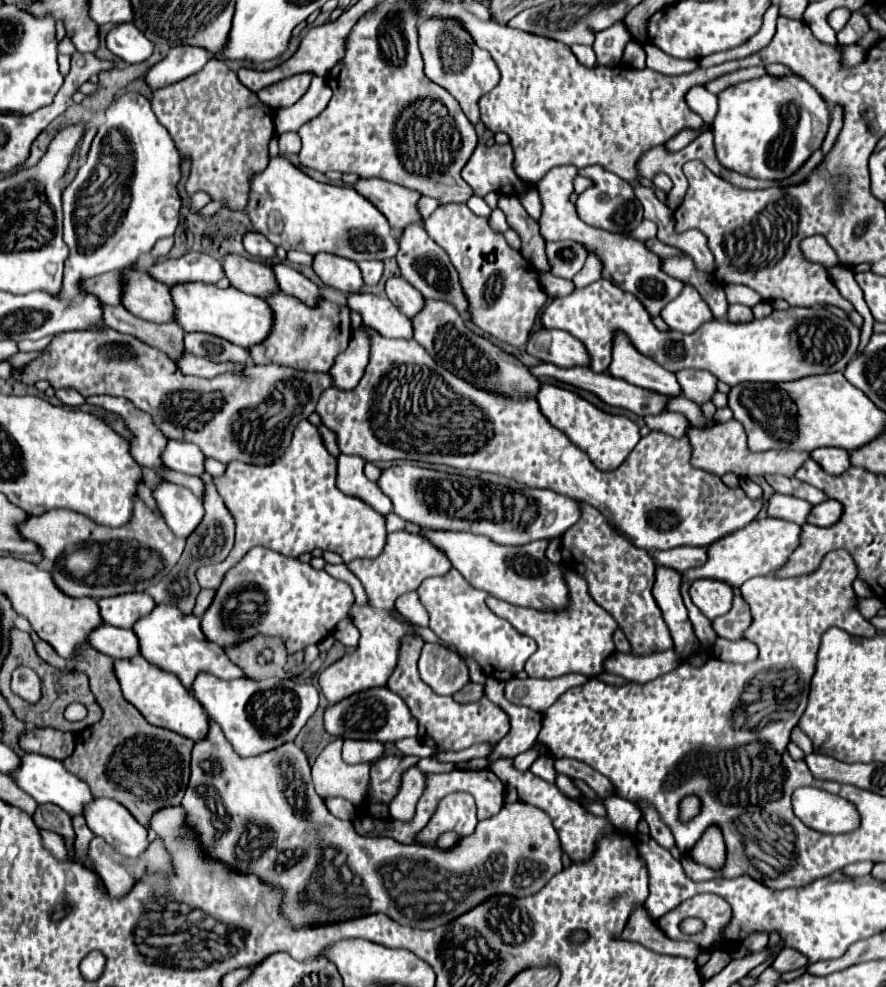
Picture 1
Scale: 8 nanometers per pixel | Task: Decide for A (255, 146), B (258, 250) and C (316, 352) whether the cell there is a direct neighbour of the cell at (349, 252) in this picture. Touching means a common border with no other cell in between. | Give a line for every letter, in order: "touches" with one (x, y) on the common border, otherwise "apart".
A: touches (251, 180)
B: touches (264, 235)
C: apart

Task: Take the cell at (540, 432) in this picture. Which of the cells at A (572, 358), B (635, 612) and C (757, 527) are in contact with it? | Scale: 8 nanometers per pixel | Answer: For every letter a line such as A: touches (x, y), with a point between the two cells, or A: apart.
A: apart
B: touches (615, 528)
C: touches (731, 532)

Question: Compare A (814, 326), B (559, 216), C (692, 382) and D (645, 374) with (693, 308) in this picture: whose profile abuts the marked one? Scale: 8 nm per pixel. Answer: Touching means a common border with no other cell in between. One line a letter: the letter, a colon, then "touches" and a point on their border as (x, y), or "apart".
A: touches (694, 331)
B: touches (672, 299)
C: apart
D: apart

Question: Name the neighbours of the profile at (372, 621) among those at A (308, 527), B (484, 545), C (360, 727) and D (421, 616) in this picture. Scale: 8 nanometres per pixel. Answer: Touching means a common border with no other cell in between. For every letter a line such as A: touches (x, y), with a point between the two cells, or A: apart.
A: touches (371, 557)
B: touches (437, 548)
C: touches (357, 691)
D: touches (402, 595)

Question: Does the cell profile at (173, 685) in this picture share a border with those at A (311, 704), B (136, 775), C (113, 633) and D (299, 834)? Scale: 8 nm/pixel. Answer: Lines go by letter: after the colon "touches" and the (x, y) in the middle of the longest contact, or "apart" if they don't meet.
A: touches (199, 703)
B: touches (139, 710)
C: touches (126, 657)
D: touches (206, 732)

